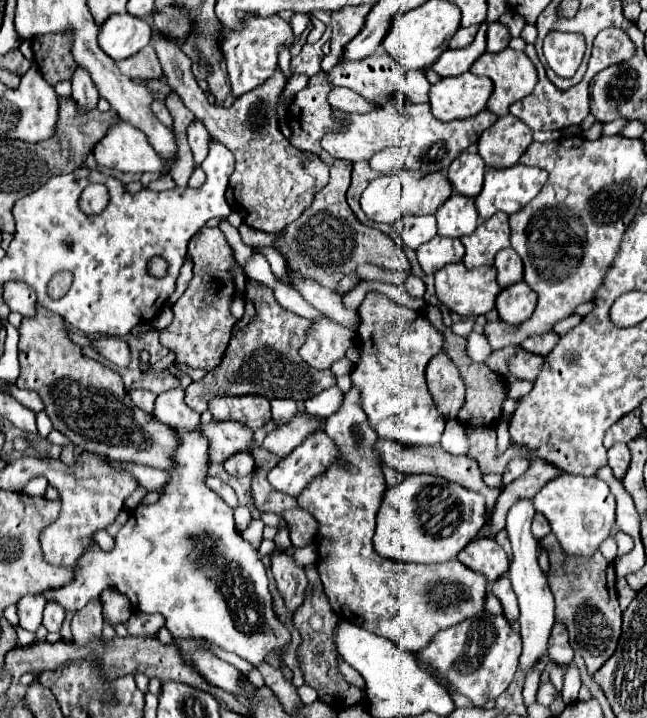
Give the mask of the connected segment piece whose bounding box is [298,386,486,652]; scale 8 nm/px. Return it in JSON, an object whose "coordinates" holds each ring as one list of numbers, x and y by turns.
{"coordinates":[[350,388,344,394,344,402,336,414,326,418,324,432,328,438,338,446,338,450,346,456,346,468,332,466,322,478,314,480,298,498,298,504,306,508,318,522,318,572,322,578,324,594,330,600,332,610,338,614,338,618,354,622,358,626,364,626,364,630,370,630,372,634,378,634,390,642,394,642,400,650,418,652,428,646,428,642,434,638,436,632,456,626,464,622,466,618,474,618,484,610,484,598,486,598,486,578,482,578,478,572,468,570,458,560,442,562,442,564,402,564,402,562,388,562,382,558,374,546,374,524,376,524,376,512,380,508,386,482,382,468,378,466,378,458,374,458,374,442,376,434,368,424,368,418,360,406,360,390]]}

